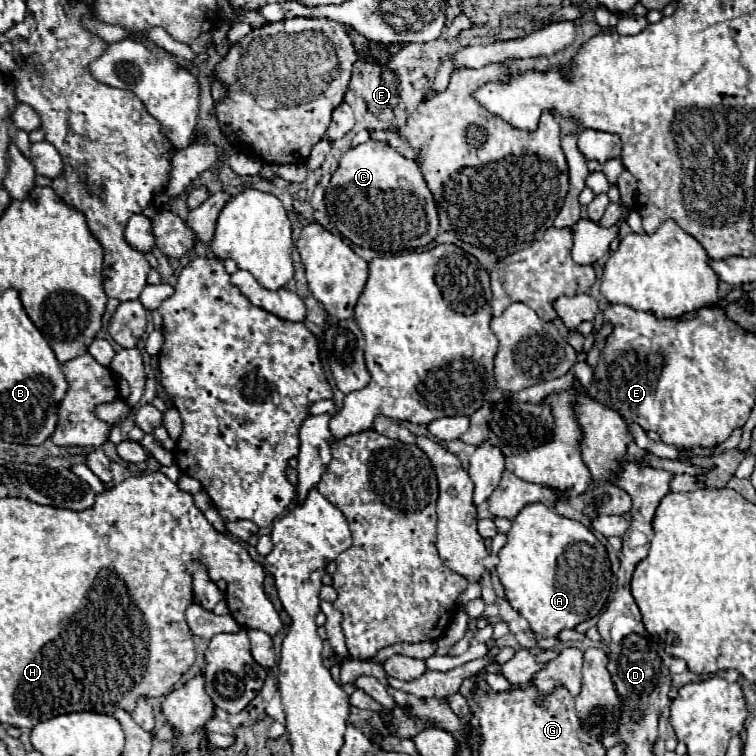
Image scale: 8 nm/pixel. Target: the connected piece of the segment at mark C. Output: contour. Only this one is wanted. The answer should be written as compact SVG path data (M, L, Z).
M368 140L342 156L324 202L330 224L346 240L380 254L416 250L438 236L438 212L418 164L378 140Z

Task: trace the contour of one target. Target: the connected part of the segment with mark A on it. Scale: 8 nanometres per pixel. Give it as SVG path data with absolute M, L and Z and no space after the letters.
M530 504L520 510L508 532L508 542L500 550L498 578L506 590L506 598L514 610L530 624L530 630L540 638L556 638L564 628L576 628L580 622L600 614L612 590L612 570L608 552L592 534L590 528L576 520L568 520L554 512L548 504Z

